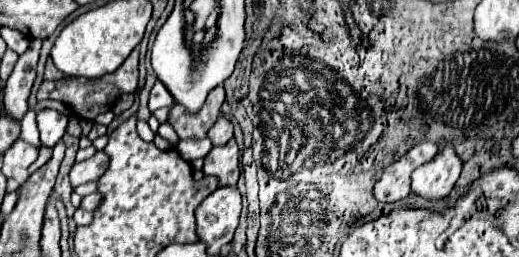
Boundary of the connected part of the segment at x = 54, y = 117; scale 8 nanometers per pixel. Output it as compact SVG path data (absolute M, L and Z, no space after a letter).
M39 110L37 112L37 126L41 132L41 144L53 148L65 134L67 116L59 114L57 110Z

